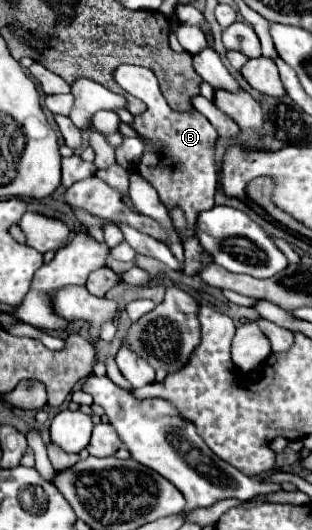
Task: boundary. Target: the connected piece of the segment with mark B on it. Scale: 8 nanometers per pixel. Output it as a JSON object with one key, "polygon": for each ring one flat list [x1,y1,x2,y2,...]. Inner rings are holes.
{"polygon":[[123,64,115,70,113,78,127,94,133,94,135,98,147,104,147,110,135,118,133,128,141,136,151,140,151,146,145,146,145,154,135,166,135,170,143,174,155,186,161,202,167,208,171,206,183,208,187,216,187,224,189,224,187,234,193,236,193,226,195,226,199,212,209,210,215,204,213,202,215,184,217,184,217,174,213,166,213,144,217,140,215,128,197,110,193,112,171,110,159,90,155,74,149,68]]}

